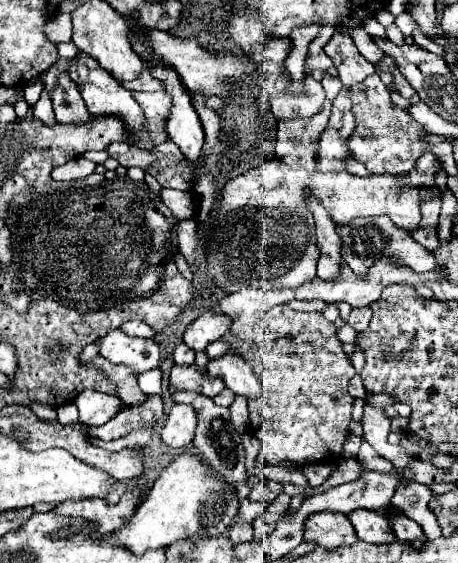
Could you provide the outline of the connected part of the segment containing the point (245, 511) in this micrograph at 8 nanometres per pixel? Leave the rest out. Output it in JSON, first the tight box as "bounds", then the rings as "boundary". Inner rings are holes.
{"bounds":[240,497,264,523],"boundary":[[[248,497],[240,499],[240,517],[246,519],[248,523],[252,523],[256,517],[260,517],[264,511],[264,503],[254,503]]]}

